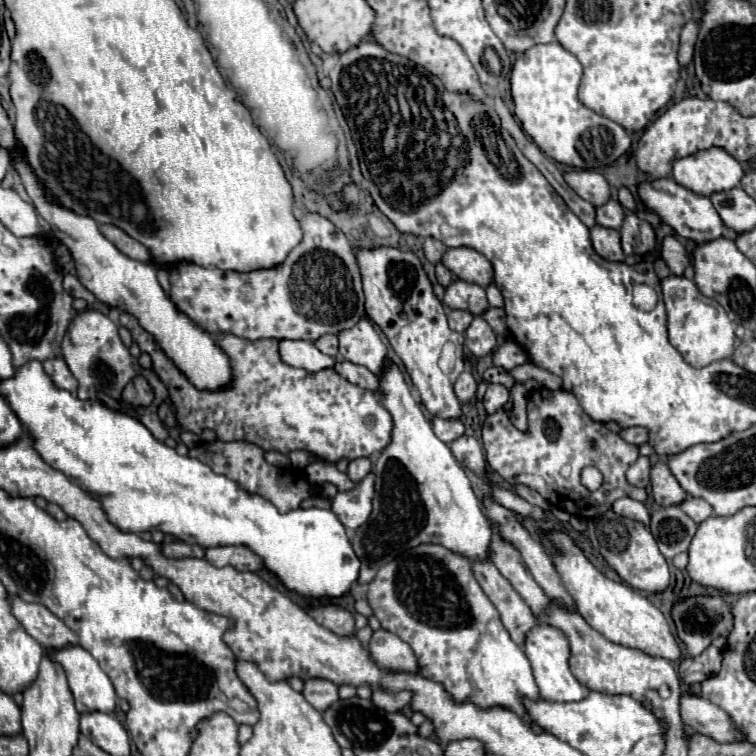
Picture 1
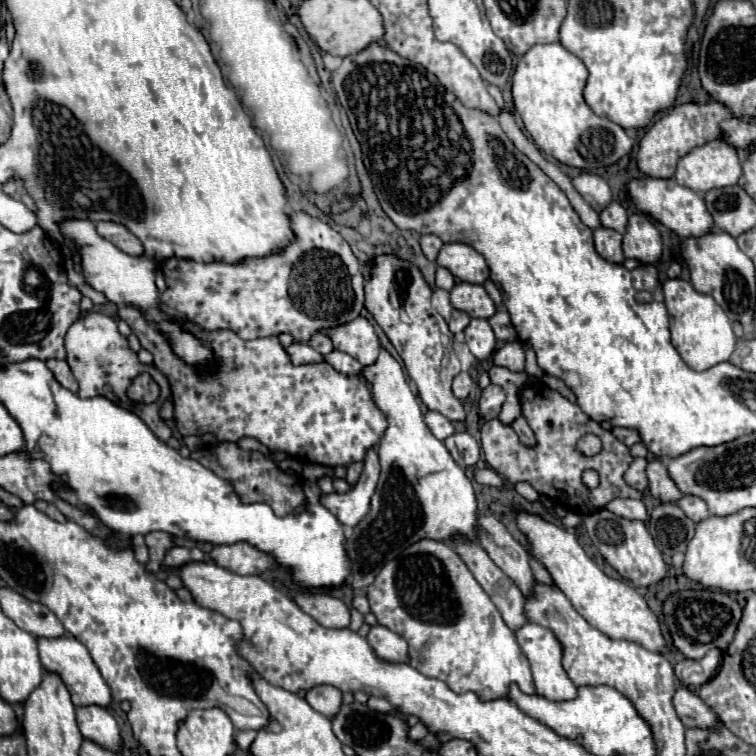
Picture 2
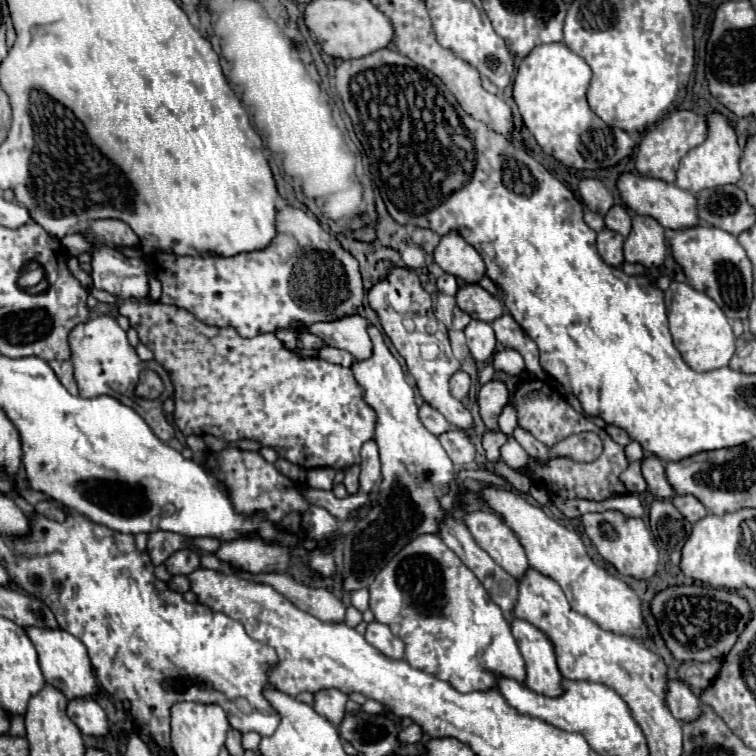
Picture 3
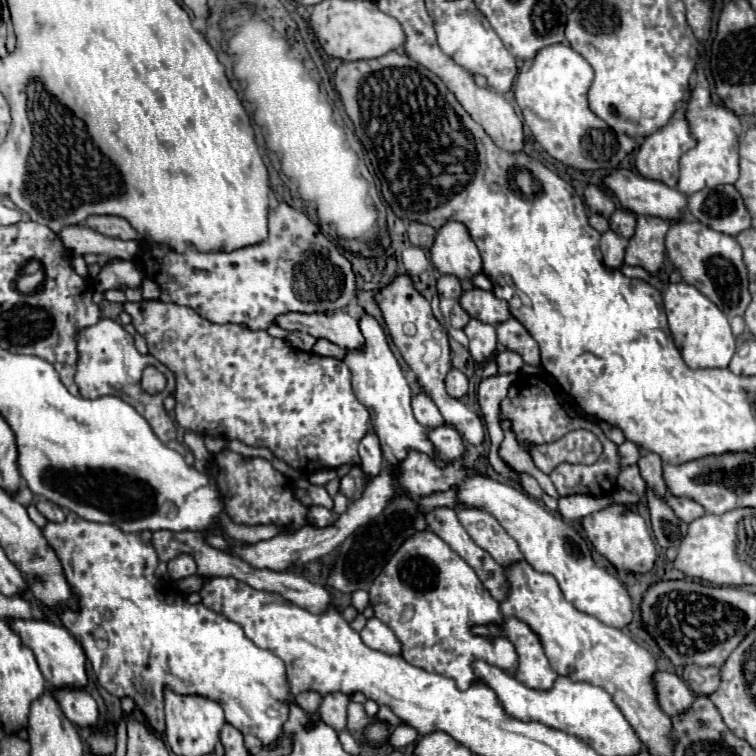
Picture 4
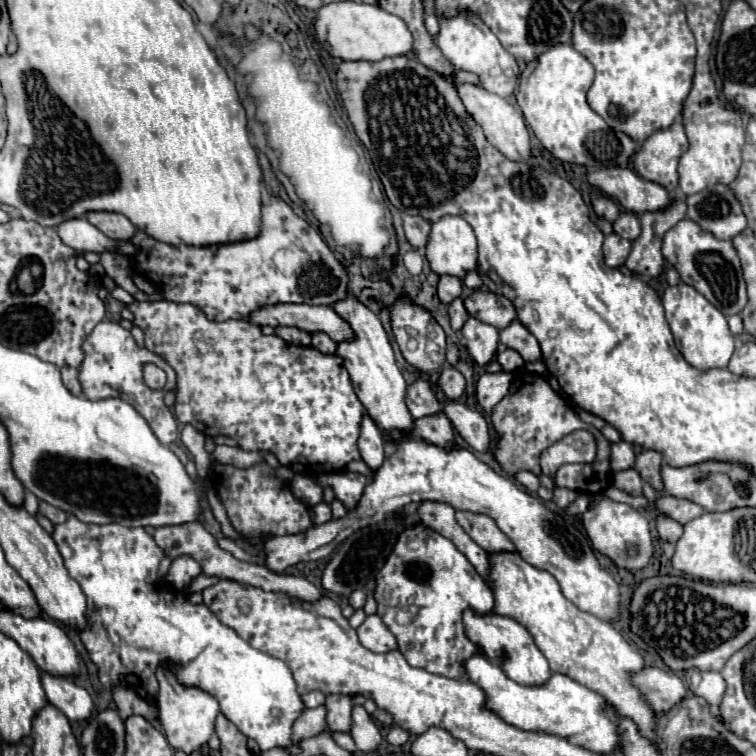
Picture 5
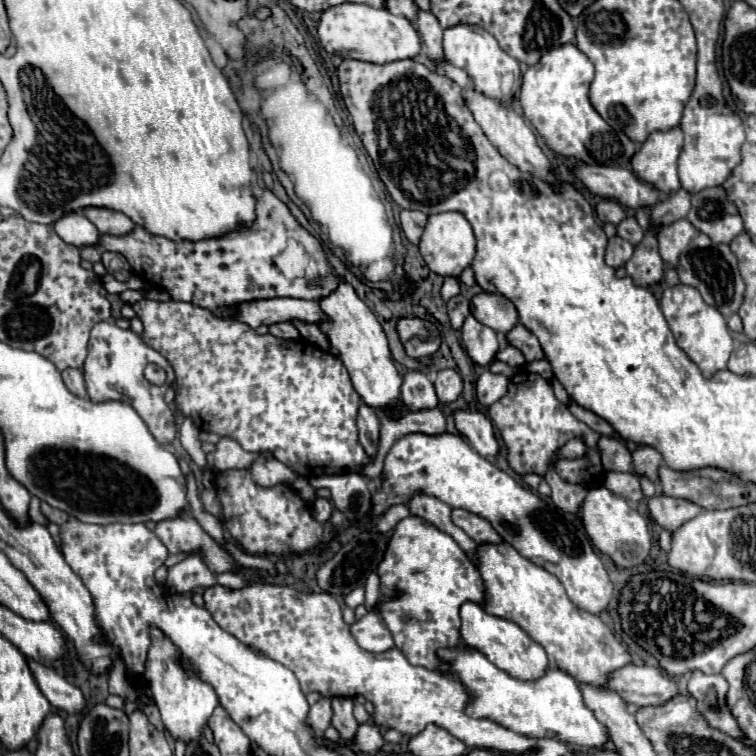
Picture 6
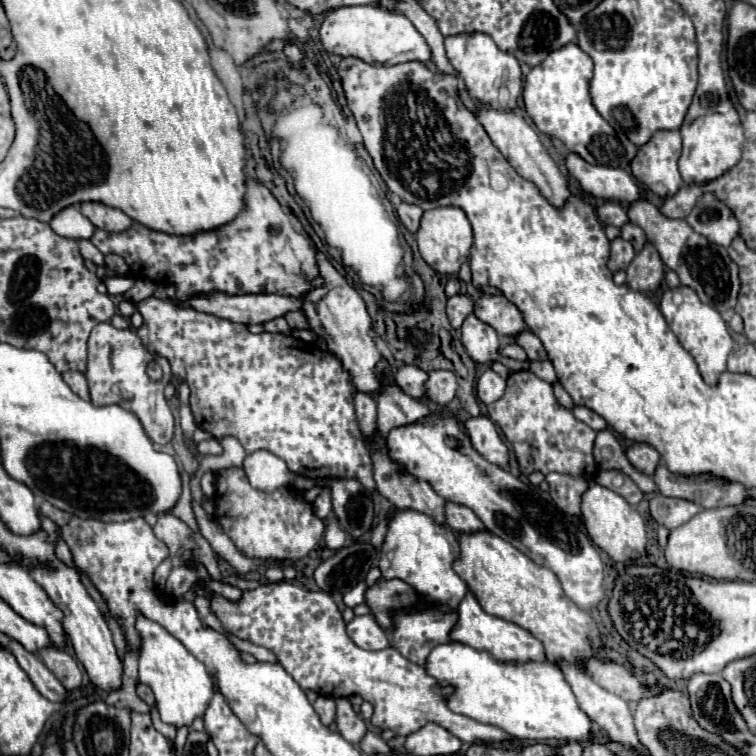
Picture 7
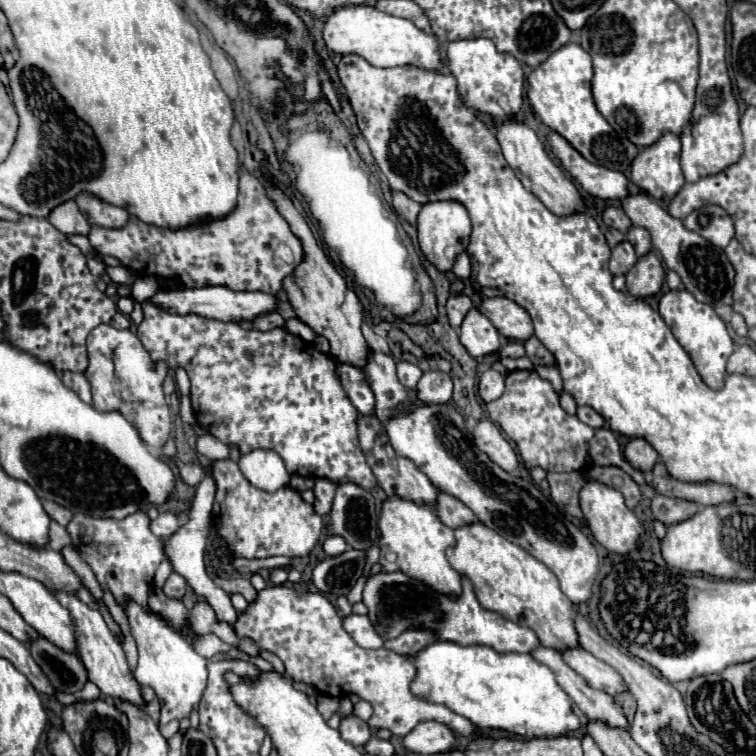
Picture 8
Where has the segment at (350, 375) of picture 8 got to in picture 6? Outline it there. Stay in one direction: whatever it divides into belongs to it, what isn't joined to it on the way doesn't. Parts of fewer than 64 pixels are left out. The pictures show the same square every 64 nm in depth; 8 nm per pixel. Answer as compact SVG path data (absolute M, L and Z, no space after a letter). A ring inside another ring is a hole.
M360 404L358 408L358 430L360 430L360 444L364 446L368 456L376 456L378 438L380 438L380 418L376 408L368 408L368 404Z

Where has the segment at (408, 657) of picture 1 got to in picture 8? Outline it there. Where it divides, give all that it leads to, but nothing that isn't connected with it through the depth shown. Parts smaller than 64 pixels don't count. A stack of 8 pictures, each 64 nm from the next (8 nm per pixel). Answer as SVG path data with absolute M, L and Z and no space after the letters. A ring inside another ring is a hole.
M350 614L350 616L344 616L342 624L344 624L344 630L354 638L354 642L358 646L362 646L362 648L382 648L384 640L374 630L374 626L370 624L368 616Z

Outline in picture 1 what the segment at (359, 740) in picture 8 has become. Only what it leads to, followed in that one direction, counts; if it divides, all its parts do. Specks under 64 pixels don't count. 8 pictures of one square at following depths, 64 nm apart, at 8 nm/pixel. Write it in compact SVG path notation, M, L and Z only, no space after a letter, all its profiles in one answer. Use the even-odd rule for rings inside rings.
M312 678L304 682L302 694L318 712L324 712L324 708L330 708L338 700L338 686L328 680Z

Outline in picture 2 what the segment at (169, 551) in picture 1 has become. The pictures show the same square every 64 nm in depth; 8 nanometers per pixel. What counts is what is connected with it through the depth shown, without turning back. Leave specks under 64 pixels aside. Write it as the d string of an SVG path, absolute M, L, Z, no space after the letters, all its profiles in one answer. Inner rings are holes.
M182 546L172 548L172 550L166 554L166 558L164 558L164 566L166 566L168 570L176 570L176 568L188 564L188 562L192 562L190 550L188 550L188 548L182 548Z

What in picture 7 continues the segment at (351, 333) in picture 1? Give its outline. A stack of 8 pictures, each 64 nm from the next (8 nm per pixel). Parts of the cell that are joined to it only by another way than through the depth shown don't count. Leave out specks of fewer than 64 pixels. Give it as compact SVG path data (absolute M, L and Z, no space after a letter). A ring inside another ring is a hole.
M212 292L212 296L192 296L192 300L178 304L240 324L264 324L268 320L284 316L288 310L302 310L302 302L298 298L278 294L224 296L224 292Z

